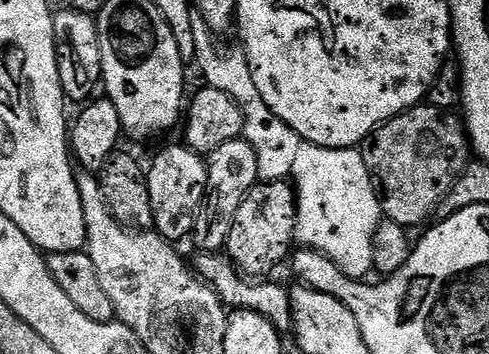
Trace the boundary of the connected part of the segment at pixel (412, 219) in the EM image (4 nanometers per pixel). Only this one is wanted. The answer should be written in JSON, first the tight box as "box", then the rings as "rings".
{"box":[360,103,468,227],"rings":[[[429,103],[406,109],[368,134],[360,146],[360,152],[378,191],[383,218],[387,222],[405,227],[422,224],[425,226],[431,220],[430,215],[432,217],[435,214],[440,202],[446,198],[446,192],[454,186],[454,181],[466,168],[466,149],[468,153],[468,138],[463,118],[457,112],[441,109]]]}

